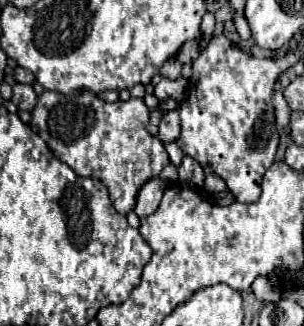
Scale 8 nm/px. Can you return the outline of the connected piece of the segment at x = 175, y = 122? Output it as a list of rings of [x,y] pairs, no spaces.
[[[167,111],[159,123],[159,137],[163,139],[163,143],[171,143],[179,139],[179,133],[181,133],[179,111]]]

